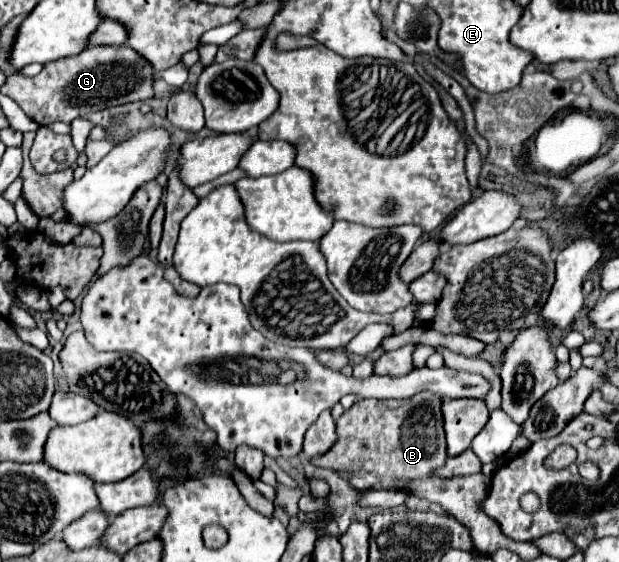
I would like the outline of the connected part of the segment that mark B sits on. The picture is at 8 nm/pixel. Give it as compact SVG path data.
M428 391L410 399L358 399L336 421L336 445L324 457L314 457L312 463L338 473L362 469L388 481L430 477L432 471L442 467L448 459L440 407L442 397Z

